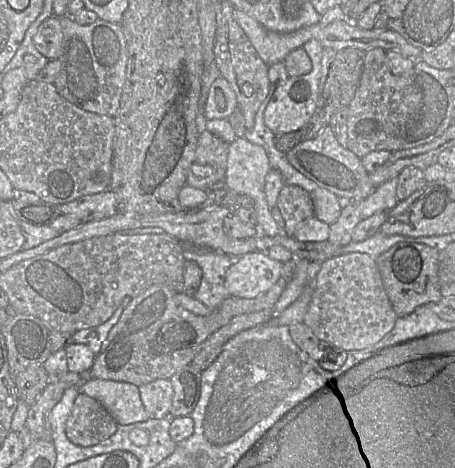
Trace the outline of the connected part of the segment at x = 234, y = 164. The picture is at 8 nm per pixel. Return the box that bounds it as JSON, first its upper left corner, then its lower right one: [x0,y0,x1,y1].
[225,137,283,236]

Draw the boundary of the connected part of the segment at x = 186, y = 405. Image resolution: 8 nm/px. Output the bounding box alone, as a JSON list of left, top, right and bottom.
[170,363,202,418]

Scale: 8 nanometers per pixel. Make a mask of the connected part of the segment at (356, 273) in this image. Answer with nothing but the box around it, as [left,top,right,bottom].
[303,252,398,351]

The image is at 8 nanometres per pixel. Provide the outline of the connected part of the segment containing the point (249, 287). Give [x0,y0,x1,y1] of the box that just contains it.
[225,251,282,298]

